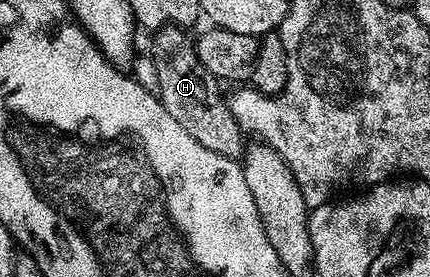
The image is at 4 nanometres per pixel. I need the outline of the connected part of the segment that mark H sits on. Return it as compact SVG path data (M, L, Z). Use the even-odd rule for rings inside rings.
M164 26L151 37L150 53L159 86L157 97L164 110L170 112L170 116L174 116L174 120L178 120L178 124L182 124L202 148L210 148L210 152L218 152L218 156L239 159L246 149L246 135L228 107L225 95L220 95L221 83L202 68L193 35L188 34L191 33L183 26Z

